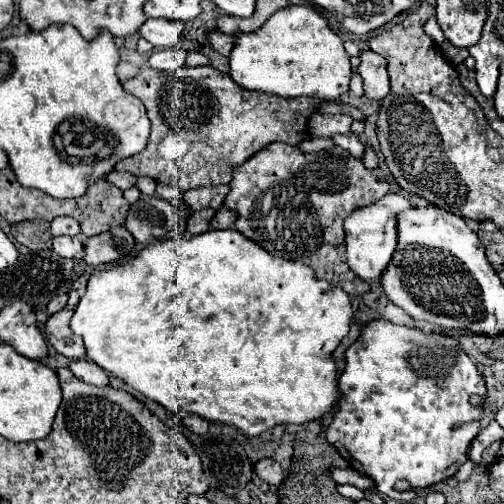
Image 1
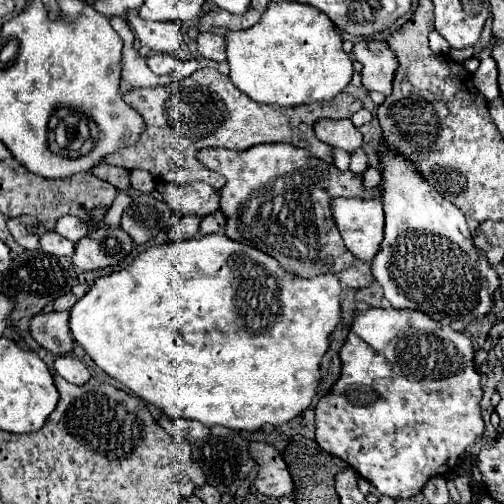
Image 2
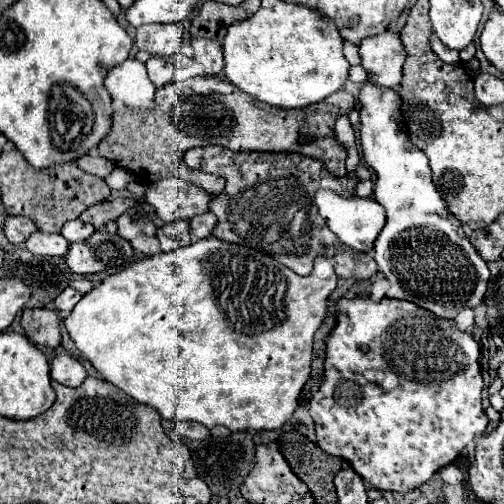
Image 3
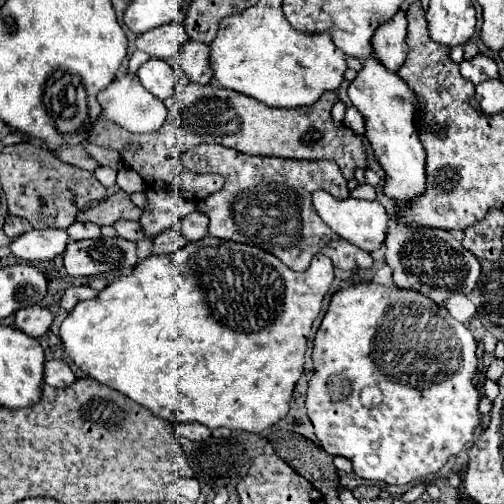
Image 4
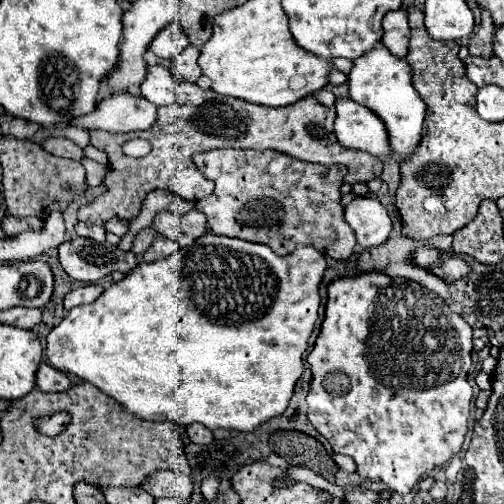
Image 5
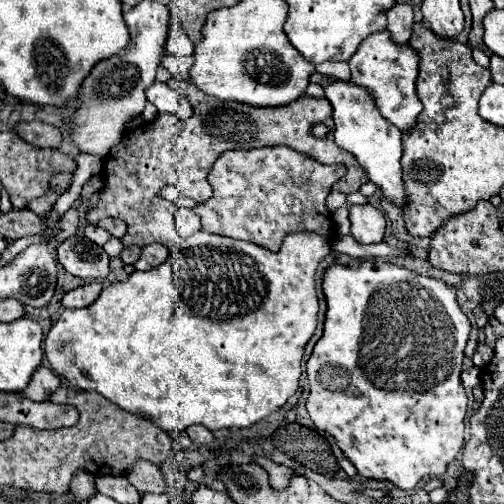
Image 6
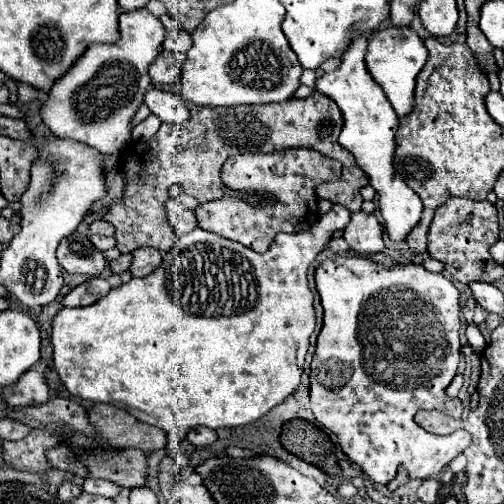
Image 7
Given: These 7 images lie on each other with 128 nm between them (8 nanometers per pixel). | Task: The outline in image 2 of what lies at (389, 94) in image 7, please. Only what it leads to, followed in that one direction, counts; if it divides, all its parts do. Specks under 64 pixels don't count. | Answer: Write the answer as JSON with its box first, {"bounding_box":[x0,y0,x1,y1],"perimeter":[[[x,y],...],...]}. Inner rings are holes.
{"bounding_box":[372,142,498,324],"perimeter":[[[386,142],[376,144],[376,154],[382,172],[382,182],[378,188],[386,214],[386,226],[380,252],[372,260],[372,274],[384,288],[384,298],[394,308],[418,308],[440,324],[450,324],[454,320],[474,320],[488,314],[492,310],[492,294],[498,288],[498,274],[490,268],[484,252],[474,246],[460,208],[440,196],[436,188],[426,182],[418,166],[390,148]]]}

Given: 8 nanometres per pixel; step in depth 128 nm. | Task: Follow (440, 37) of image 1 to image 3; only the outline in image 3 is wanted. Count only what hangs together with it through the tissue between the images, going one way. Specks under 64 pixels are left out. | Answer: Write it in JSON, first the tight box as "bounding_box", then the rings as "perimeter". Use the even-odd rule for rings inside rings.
{"bounding_box":[432,36,460,64],"perimeter":[[[432,36],[432,50],[440,56],[440,60],[444,60],[444,62],[448,62],[448,64],[458,64],[458,62],[460,62],[458,52],[448,50],[436,36]]]}

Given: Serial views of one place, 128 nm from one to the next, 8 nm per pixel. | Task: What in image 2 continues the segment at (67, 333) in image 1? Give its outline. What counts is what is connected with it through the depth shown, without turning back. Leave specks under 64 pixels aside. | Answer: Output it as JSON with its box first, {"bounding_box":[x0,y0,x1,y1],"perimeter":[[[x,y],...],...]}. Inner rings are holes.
{"bounding_box":[30,312,72,356],"perimeter":[[[40,312],[30,318],[32,338],[52,354],[60,356],[72,350],[68,312]]]}

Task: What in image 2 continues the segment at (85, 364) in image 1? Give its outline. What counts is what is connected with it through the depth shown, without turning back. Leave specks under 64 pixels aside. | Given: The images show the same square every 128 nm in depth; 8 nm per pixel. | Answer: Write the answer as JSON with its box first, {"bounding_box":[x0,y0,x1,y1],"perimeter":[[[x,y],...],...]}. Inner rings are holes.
{"bounding_box":[54,356,92,386],"perimeter":[[[58,356],[56,362],[54,362],[54,370],[58,376],[62,376],[64,380],[76,384],[76,386],[82,386],[86,384],[92,374],[88,372],[88,368],[78,360],[78,358],[72,358],[72,356]]]}

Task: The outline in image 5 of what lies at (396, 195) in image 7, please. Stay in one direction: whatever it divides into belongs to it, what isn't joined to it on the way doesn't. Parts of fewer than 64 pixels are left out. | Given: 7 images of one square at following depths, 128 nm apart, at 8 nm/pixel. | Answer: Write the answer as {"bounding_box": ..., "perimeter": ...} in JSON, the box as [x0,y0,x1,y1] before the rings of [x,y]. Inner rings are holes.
{"bounding_box":[336,96,392,158],"perimeter":[[[348,96],[336,98],[336,138],[344,148],[362,150],[374,158],[392,156],[390,136],[384,122]]]}

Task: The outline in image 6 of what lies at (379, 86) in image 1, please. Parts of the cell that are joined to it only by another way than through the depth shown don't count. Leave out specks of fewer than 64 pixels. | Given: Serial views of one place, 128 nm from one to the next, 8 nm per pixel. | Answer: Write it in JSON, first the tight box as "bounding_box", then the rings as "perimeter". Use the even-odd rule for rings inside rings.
{"bounding_box":[388,4,414,42],"perimeter":[[[396,4],[388,10],[388,30],[396,42],[408,42],[412,36],[414,12],[408,4]]]}

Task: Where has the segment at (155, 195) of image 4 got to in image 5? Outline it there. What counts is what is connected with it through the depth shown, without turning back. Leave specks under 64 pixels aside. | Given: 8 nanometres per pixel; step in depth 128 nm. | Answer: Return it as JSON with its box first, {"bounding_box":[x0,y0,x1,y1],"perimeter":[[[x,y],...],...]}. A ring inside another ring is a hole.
{"bounding_box":[132,228,156,256],"perimeter":[[[144,228],[136,238],[134,238],[134,244],[132,244],[132,252],[136,254],[136,256],[140,256],[140,254],[144,254],[146,250],[148,250],[148,246],[154,242],[154,238],[156,238],[156,232],[152,230],[152,228]]]}

